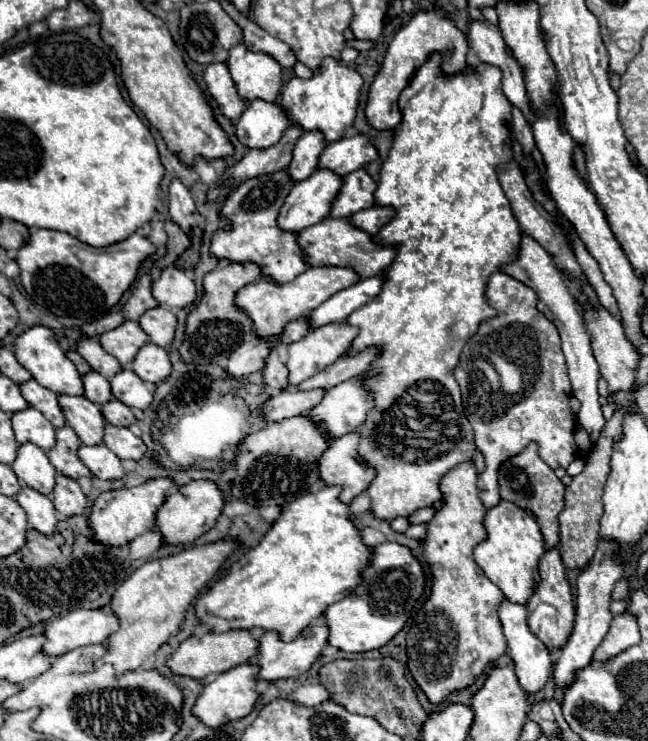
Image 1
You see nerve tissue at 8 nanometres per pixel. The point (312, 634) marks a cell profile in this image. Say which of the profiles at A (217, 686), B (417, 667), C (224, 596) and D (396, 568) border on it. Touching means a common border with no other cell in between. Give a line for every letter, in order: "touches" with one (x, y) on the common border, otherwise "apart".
A: touches (259, 670)
B: apart
C: touches (296, 636)
D: touches (328, 628)

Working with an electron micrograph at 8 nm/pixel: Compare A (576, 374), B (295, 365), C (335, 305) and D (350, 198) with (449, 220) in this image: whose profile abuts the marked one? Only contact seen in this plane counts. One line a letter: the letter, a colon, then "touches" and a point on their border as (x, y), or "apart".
A: touches (517, 255)
B: touches (356, 336)
C: touches (371, 299)
D: touches (373, 193)

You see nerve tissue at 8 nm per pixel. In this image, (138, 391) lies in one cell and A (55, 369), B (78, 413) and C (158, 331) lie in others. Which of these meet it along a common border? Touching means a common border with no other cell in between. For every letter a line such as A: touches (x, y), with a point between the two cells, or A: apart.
A: apart
B: apart
C: apart

